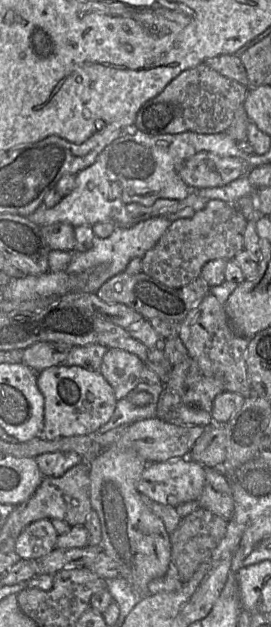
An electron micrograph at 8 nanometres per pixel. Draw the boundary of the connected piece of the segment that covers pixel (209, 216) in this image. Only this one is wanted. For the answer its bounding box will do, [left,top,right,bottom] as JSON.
[141,200,247,287]

